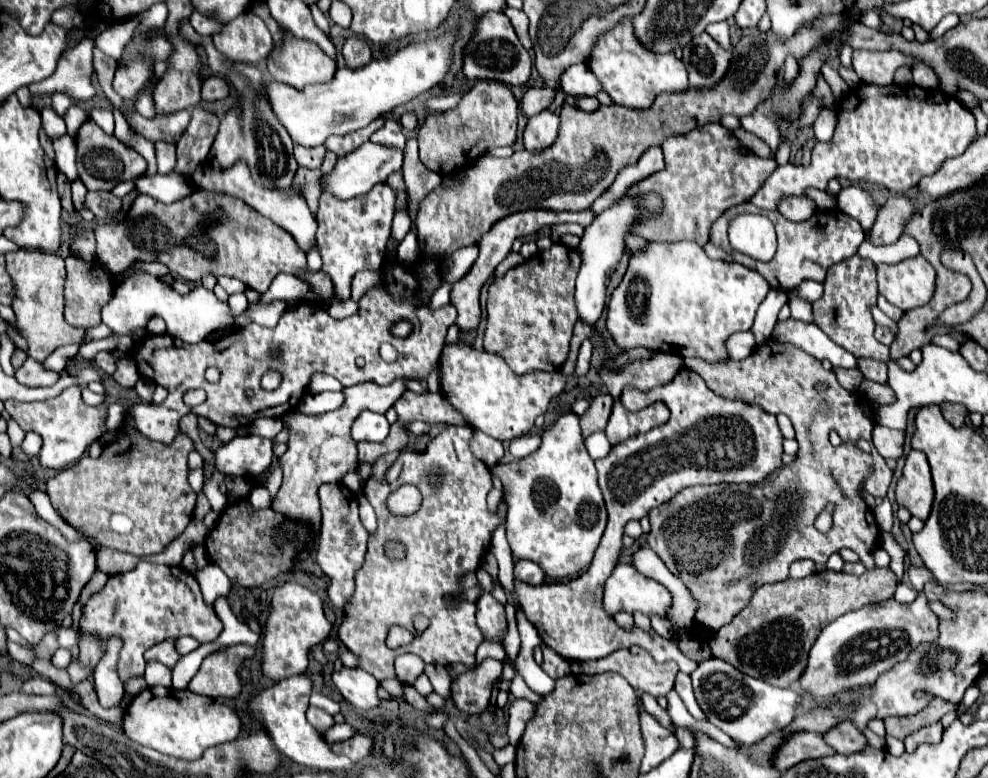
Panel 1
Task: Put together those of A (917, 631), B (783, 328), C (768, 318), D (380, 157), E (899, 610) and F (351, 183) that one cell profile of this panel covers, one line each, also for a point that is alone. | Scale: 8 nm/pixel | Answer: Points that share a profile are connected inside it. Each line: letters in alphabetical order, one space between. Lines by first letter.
A E
B
C
D F

